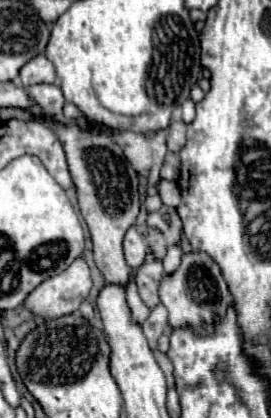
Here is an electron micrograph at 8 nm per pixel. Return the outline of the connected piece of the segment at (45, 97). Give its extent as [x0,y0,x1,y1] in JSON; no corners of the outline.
[27,84,65,118]

